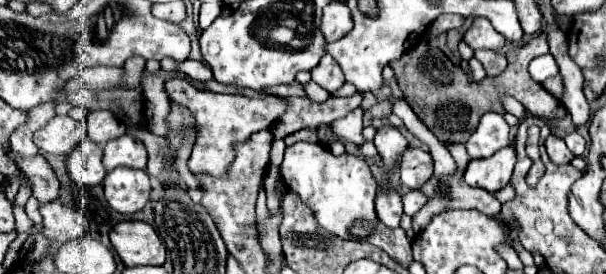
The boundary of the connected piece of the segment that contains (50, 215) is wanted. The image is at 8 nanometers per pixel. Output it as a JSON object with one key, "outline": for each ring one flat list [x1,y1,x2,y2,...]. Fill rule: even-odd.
{"outline":[[58,201,40,205,40,213,42,213,42,225,44,225,42,233,50,241,64,245,74,239,80,239,86,233,86,227,88,227,86,219,78,211,64,207]]}

